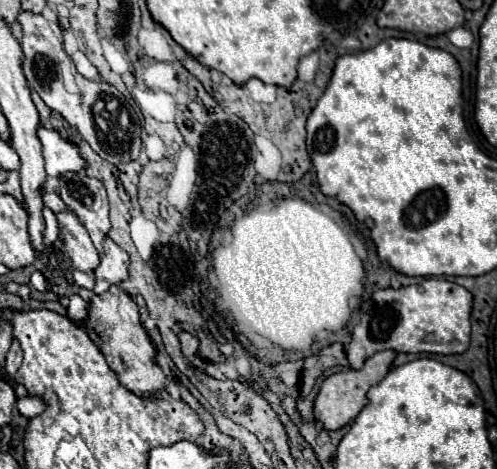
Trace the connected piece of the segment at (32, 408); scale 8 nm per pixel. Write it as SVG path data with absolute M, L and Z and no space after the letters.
M24 397L24 399L18 399L18 409L22 415L26 417L34 417L34 415L40 415L44 411L44 403L42 399L38 397Z

